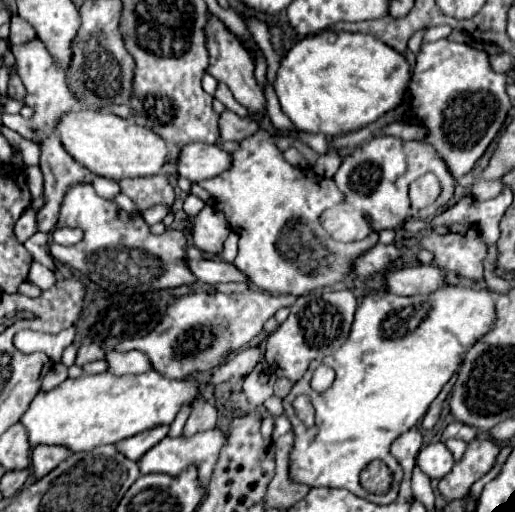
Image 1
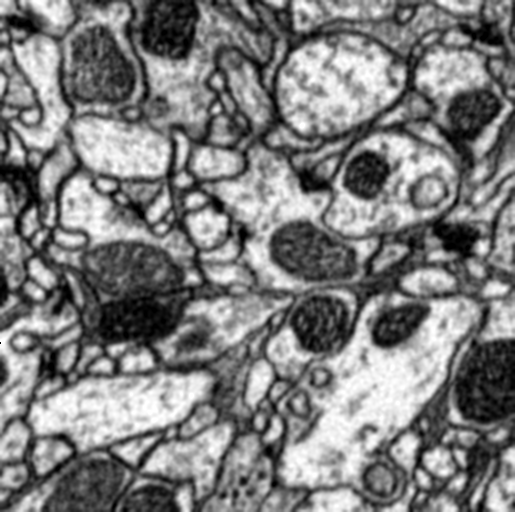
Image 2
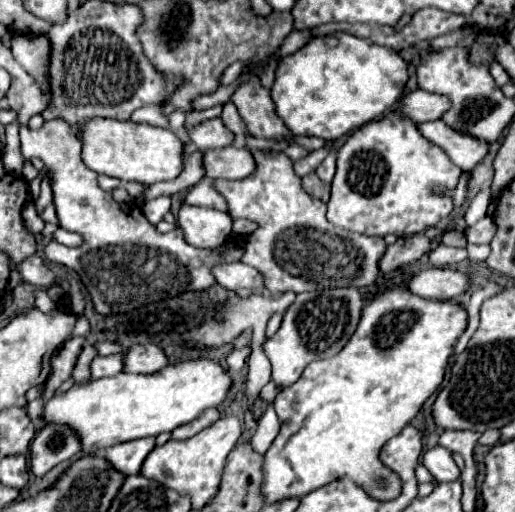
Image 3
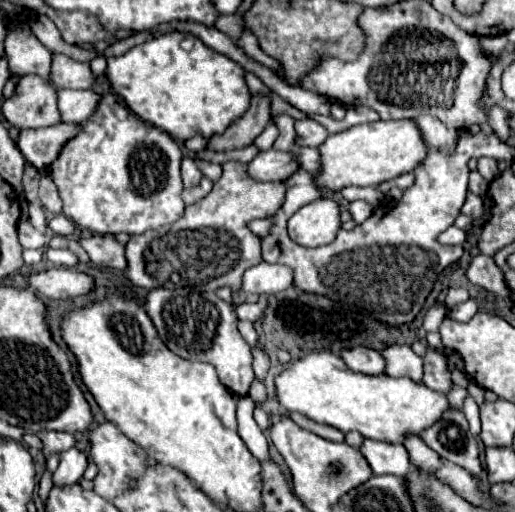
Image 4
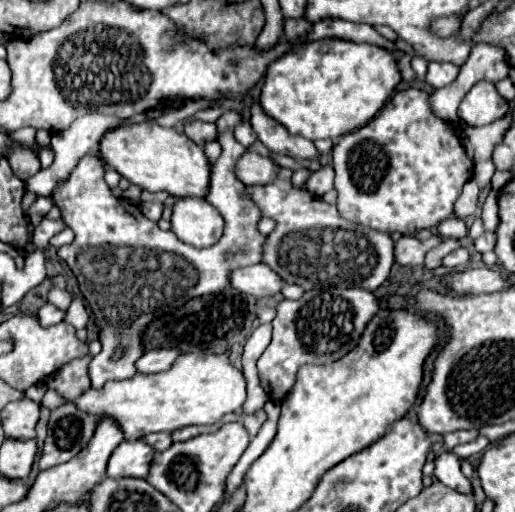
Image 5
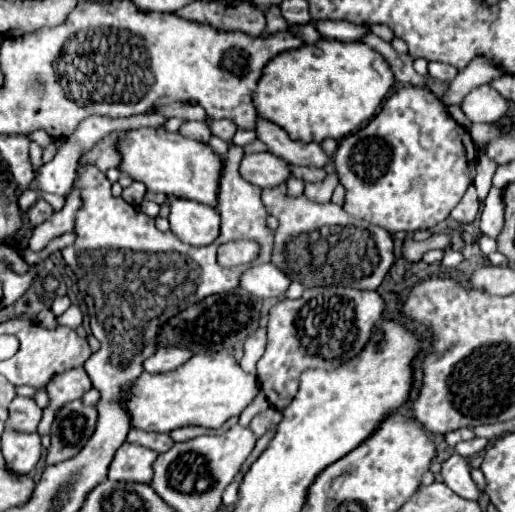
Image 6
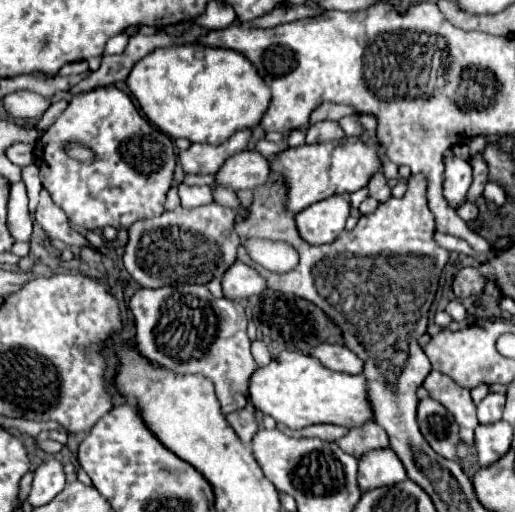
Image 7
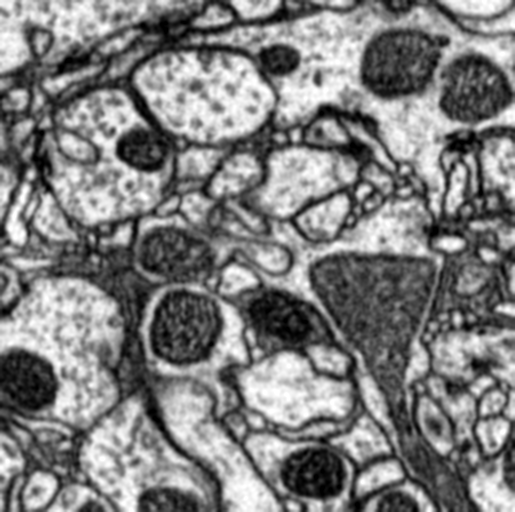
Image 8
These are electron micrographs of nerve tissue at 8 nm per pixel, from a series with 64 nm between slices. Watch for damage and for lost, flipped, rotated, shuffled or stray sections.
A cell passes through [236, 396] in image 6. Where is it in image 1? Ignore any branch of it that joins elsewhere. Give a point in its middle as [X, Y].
[97, 410]

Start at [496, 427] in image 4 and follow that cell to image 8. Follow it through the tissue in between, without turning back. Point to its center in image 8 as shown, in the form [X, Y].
[491, 404]

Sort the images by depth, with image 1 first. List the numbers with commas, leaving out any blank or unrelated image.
1, 2, 3, 4, 5, 6, 7, 8

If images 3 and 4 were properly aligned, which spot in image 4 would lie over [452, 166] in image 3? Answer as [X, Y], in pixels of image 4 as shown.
[62, 166]

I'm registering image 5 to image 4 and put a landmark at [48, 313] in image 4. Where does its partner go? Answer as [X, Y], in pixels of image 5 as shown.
[466, 313]

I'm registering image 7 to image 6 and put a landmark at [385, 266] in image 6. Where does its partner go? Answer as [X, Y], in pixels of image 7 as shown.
[129, 266]

